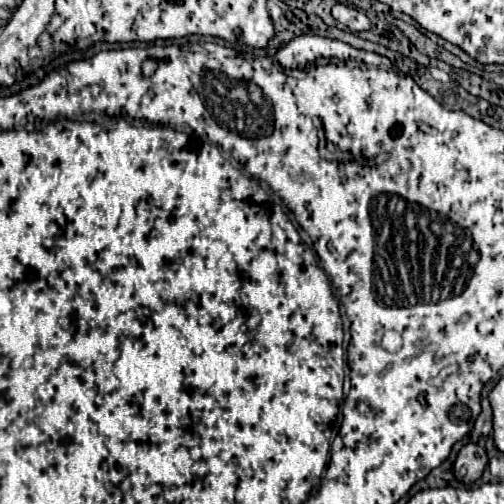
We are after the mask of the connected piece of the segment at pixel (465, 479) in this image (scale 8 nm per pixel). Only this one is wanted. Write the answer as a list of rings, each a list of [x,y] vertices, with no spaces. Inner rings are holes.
[[[468,443],[468,445],[464,445],[460,449],[460,453],[456,457],[454,475],[456,475],[458,481],[462,481],[462,483],[468,485],[468,483],[480,479],[486,463],[488,463],[488,457],[486,457],[484,447],[474,445],[474,443]]]

